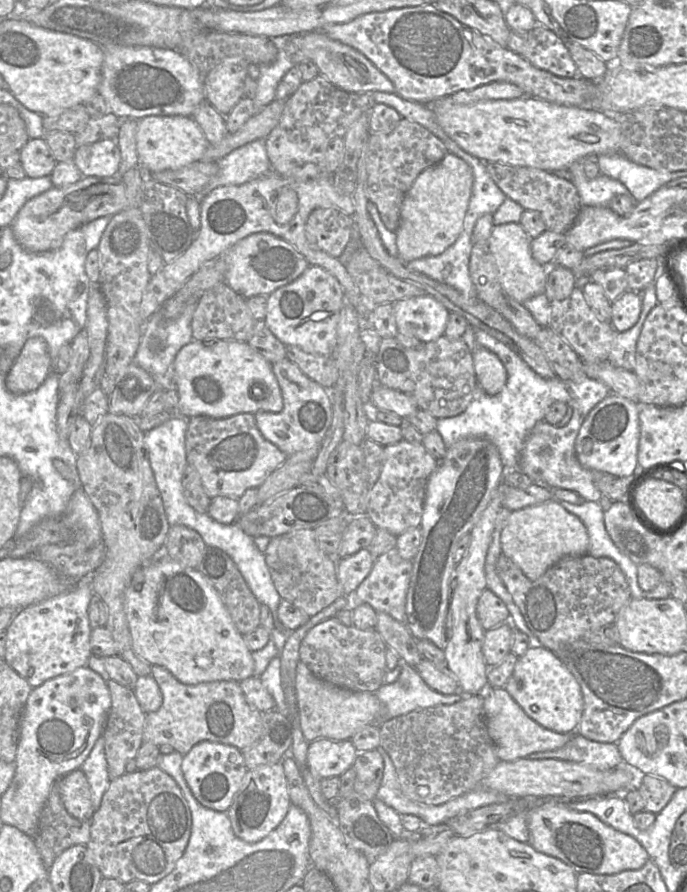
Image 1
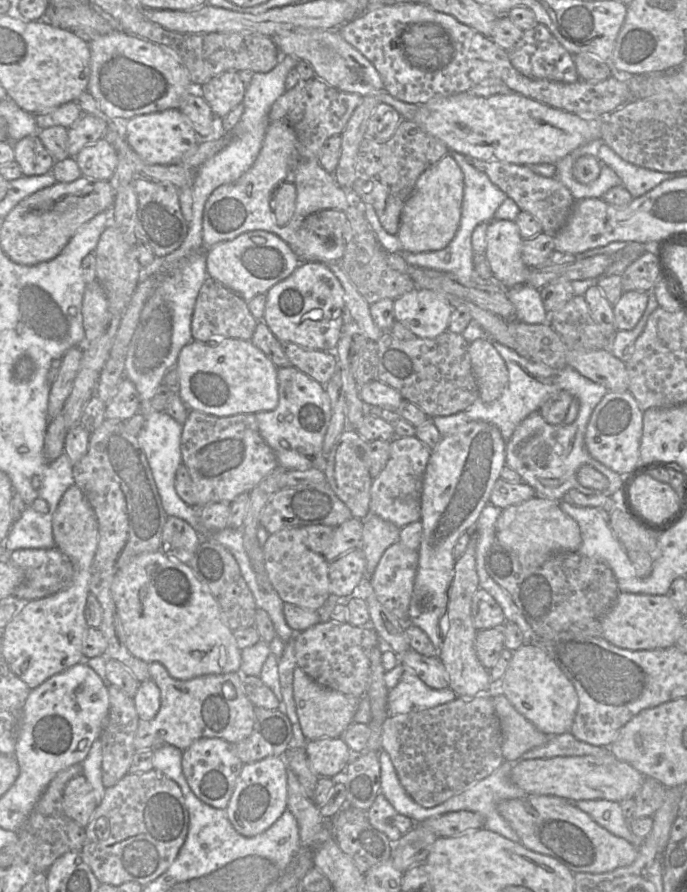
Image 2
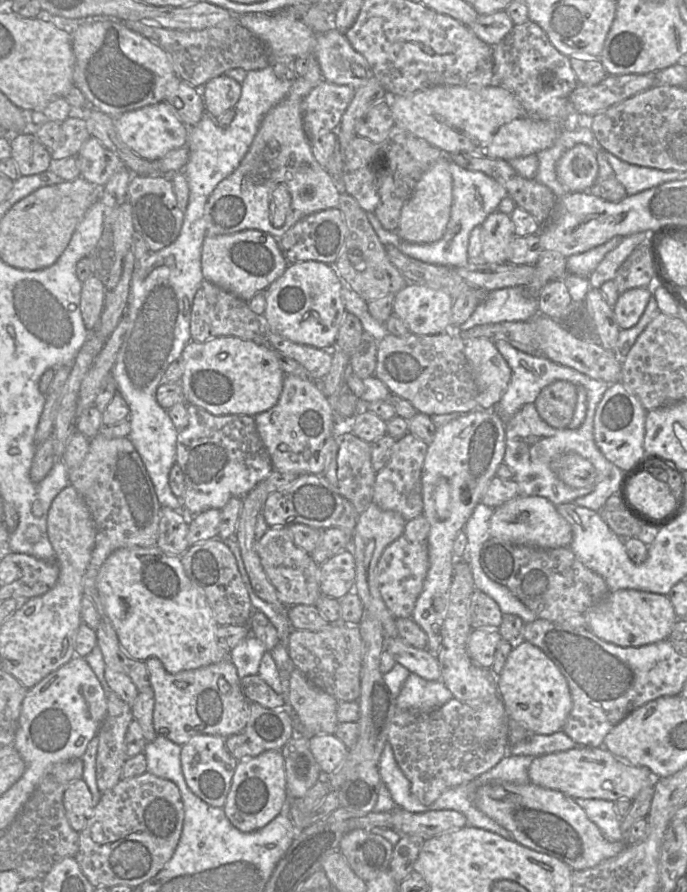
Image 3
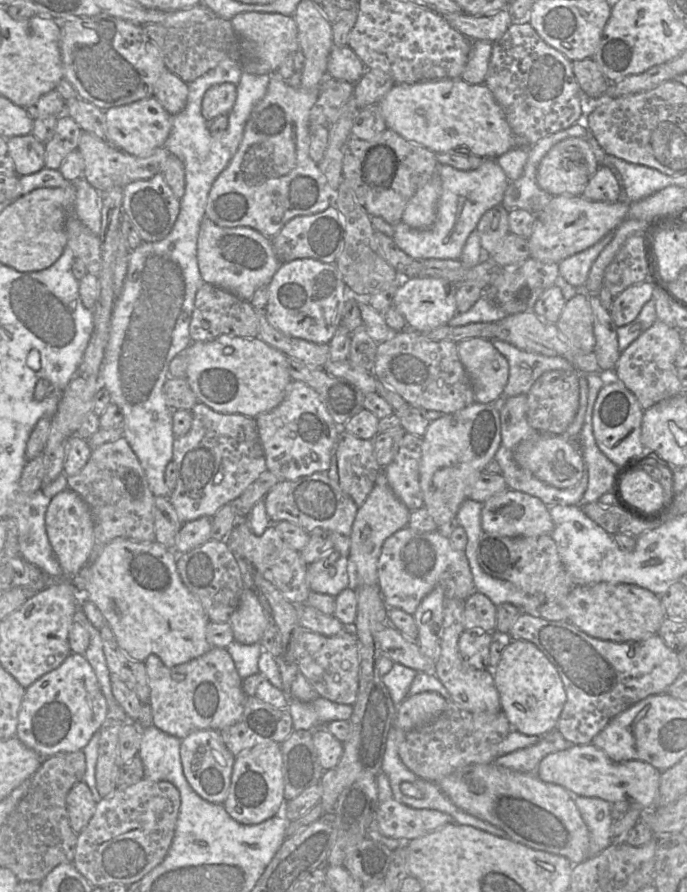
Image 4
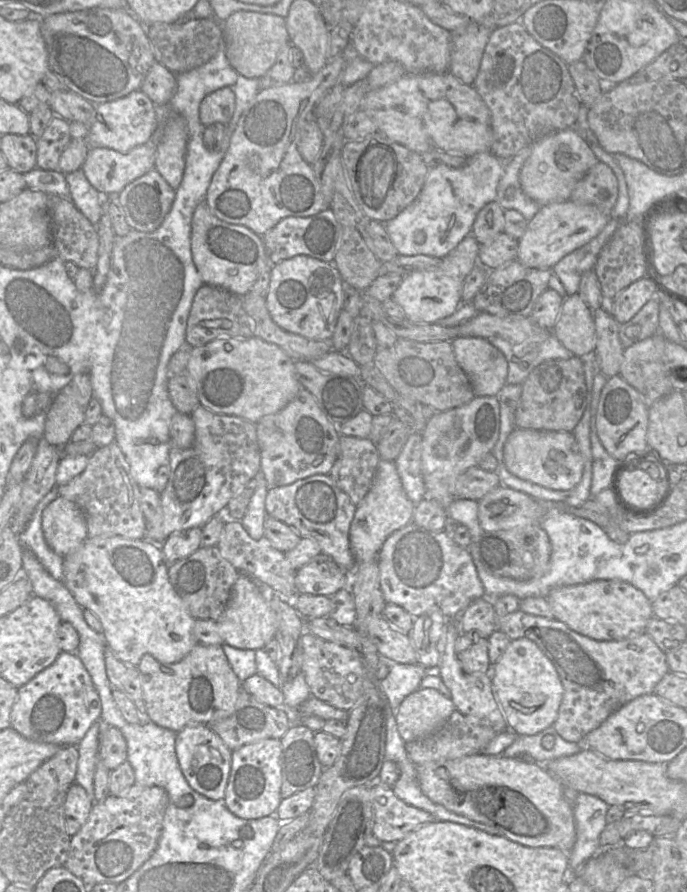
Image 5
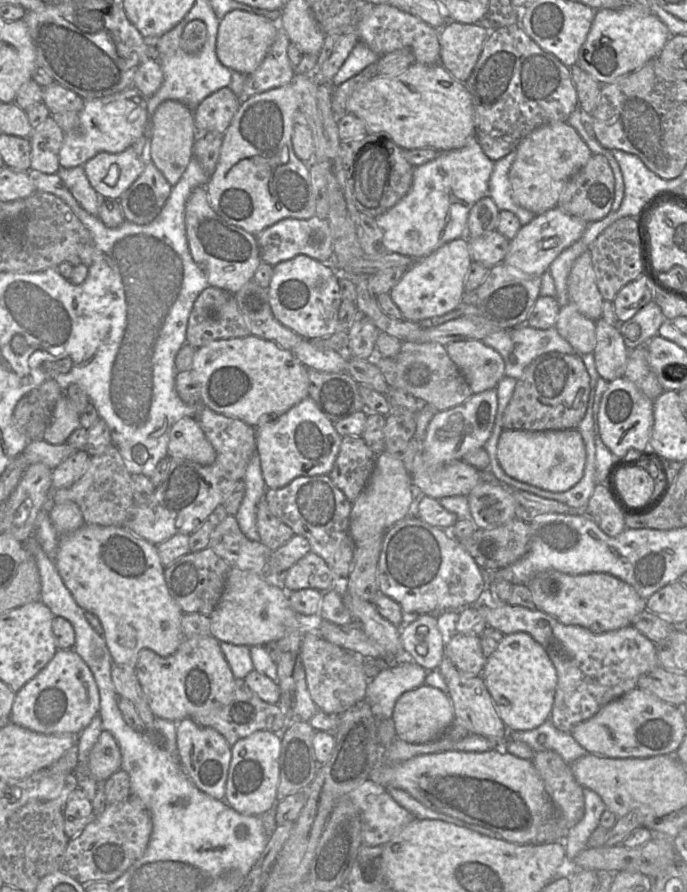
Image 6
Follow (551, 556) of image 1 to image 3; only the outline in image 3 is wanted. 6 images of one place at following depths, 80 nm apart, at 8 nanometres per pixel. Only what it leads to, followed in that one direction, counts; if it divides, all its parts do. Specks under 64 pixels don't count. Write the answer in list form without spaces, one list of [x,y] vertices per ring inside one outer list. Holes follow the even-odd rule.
[[[518,495],[494,508],[489,533],[492,537],[516,544],[541,548],[568,547],[572,541],[570,524],[558,513],[553,503],[541,496]]]

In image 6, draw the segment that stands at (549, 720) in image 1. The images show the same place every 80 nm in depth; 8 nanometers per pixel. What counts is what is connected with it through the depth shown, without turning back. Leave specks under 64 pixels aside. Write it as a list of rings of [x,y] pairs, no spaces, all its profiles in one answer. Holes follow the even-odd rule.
[[[525,632],[504,635],[481,673],[499,716],[510,731],[532,730],[550,719],[557,686],[555,667],[543,647]]]

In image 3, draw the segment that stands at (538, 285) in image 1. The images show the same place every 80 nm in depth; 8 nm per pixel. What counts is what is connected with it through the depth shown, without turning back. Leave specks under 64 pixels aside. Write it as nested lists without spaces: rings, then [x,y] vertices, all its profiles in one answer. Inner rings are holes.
[[[496,210],[487,216],[481,227],[483,261],[485,263],[507,262],[508,247],[515,237],[510,215]]]

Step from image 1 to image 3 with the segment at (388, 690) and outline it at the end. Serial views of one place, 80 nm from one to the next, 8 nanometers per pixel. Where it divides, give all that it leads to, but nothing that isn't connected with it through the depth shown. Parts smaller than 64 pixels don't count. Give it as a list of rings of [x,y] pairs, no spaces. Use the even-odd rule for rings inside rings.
[[[410,673],[395,698],[398,711],[431,711],[453,698],[441,680],[426,680]]]

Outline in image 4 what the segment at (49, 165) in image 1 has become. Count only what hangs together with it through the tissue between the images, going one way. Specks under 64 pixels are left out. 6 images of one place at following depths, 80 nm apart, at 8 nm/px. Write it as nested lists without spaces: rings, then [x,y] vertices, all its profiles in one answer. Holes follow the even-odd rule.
[[[32,133],[11,137],[7,145],[18,176],[34,174],[45,167],[45,144]]]

